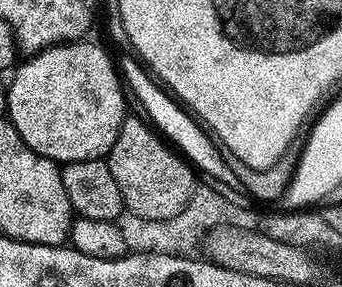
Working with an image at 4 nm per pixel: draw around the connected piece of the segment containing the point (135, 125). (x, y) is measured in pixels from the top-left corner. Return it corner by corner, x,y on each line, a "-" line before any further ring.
125,117
106,161
122,192
127,213
152,221
170,220
186,208
198,178
194,176
193,167
143,117
140,118

